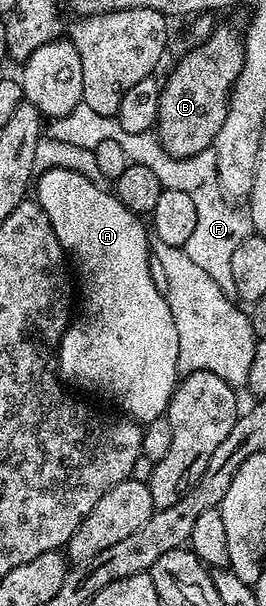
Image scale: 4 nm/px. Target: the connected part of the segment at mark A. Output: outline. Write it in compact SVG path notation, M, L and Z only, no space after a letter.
M66 169L45 171L34 183L35 202L50 217L50 225L65 252L81 263L78 295L84 300L81 303L79 300L78 314L60 339L58 371L65 380L68 378L88 391L117 399L119 410L143 425L161 418L172 400L178 382L178 329L150 262L149 228L145 224L143 227L137 215L119 203L111 190L104 189L101 184L86 181L86 177Z

